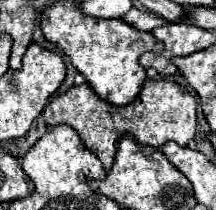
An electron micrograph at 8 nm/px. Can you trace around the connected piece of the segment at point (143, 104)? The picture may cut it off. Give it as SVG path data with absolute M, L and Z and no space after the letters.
M147 79L135 101L125 107L117 107L103 101L89 87L89 83L73 85L69 91L53 99L43 109L43 117L45 123L53 127L61 123L71 125L85 143L85 147L101 159L105 169L109 169L113 165L117 141L121 139L121 135L131 135L141 145L151 145L157 149L167 141L175 141L177 145L189 145L197 125L195 109L197 109L197 101L185 87L167 79Z

